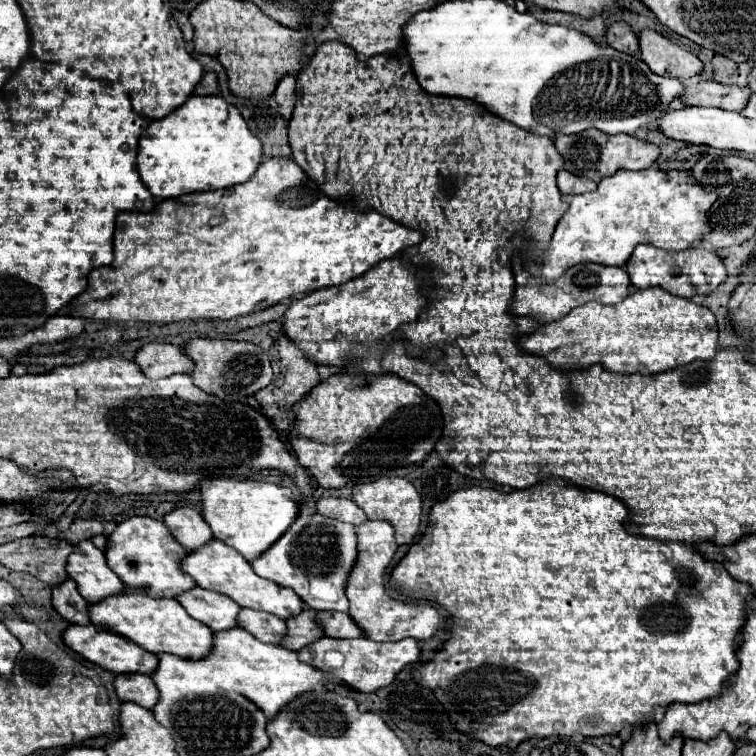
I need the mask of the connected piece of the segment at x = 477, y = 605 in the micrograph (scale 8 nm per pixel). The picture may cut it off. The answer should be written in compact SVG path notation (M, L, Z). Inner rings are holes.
M550 477L534 487L510 493L486 487L458 489L430 509L424 535L392 569L390 583L402 595L438 603L452 617L450 639L444 641L432 661L420 667L418 683L434 693L460 733L470 733L474 739L490 747L508 749L516 749L518 743L532 737L602 737L620 731L622 727L650 723L656 705L668 707L670 703L698 703L700 699L720 695L726 677L736 673L740 665L736 661L736 637L746 621L744 607L746 597L752 593L750 585L732 579L724 565L700 557L690 545L630 535L622 525L624 517L628 517L628 509L616 497L568 485L568 481L560 481L560 477Z

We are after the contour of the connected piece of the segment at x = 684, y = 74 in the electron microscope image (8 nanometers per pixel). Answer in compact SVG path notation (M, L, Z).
M654 29L640 33L640 57L652 73L686 81L702 73L702 61Z

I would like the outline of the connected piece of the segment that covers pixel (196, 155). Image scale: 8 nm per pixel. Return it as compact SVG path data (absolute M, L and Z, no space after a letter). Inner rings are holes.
M192 95L186 99L184 105L174 109L170 115L150 121L148 127L142 131L142 137L138 141L138 153L136 153L136 169L146 185L146 189L156 199L168 199L168 197L180 197L186 193L198 193L198 191L216 191L224 187L232 187L236 183L248 181L262 159L262 145L258 137L250 133L246 127L246 121L242 119L240 111L226 103L222 97L206 95L198 97Z

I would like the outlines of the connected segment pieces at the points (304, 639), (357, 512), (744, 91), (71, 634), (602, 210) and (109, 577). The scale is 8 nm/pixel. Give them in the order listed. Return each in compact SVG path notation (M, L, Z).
M304 609L298 617L288 619L286 621L286 637L280 645L290 651L300 651L302 647L324 637L324 631L316 623L314 615L316 615L314 609Z
M320 497L316 509L324 517L332 517L350 525L360 525L366 521L364 511L354 501L344 497Z
M700 81L698 85L686 87L680 95L680 101L684 101L686 105L702 105L702 107L740 111L740 109L744 109L744 105L748 101L748 87Z
M70 625L64 633L62 633L62 641L74 649L76 653L80 653L84 659L100 665L102 669L108 669L112 673L144 673L144 675L152 675L156 665L158 665L158 657L146 649L142 649L140 645L112 633L112 631L104 631L102 627L96 625Z
M618 169L614 175L604 177L596 191L566 195L568 209L556 225L550 247L534 255L542 265L532 263L526 265L526 269L542 281L556 281L576 263L624 267L634 247L640 243L652 243L666 251L700 247L704 235L710 231L708 211L716 199L718 193L706 191L696 183L692 173L684 169Z
M80 541L72 547L66 573L76 581L80 595L88 603L98 603L124 589L120 577L106 565L104 553L92 541Z

